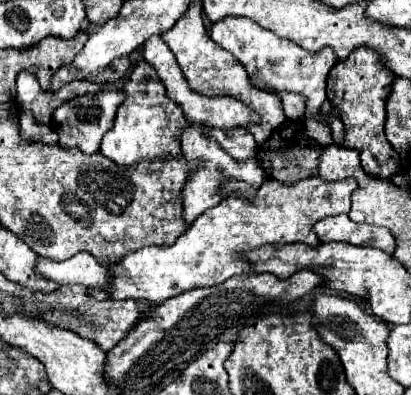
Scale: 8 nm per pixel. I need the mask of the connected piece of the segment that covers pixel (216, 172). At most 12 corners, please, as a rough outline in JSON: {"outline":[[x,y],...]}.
{"outline":[[206,126],[182,132],[182,156],[196,164],[182,190],[184,222],[222,202],[228,180],[258,188],[256,158],[232,160],[210,146]]}

